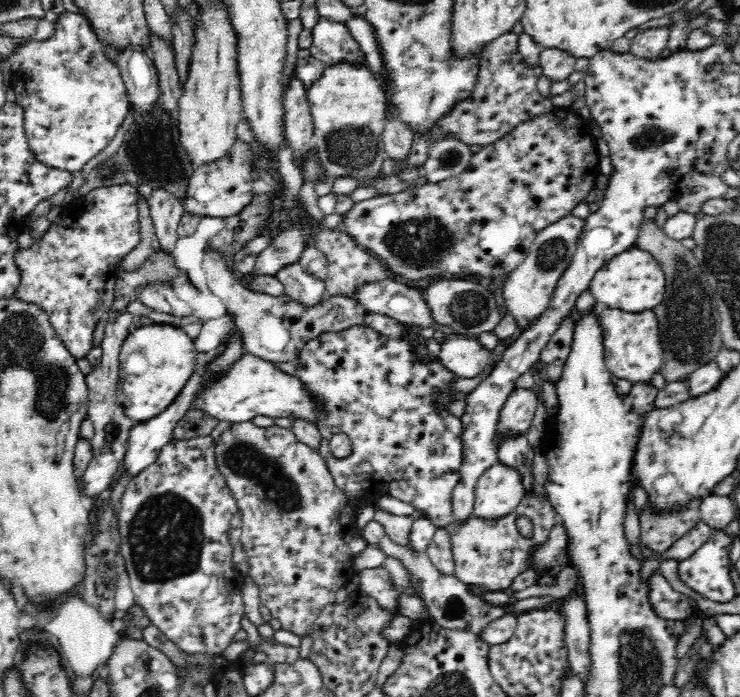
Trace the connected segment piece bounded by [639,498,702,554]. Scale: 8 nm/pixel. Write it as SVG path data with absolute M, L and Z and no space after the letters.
M702 498L692 500L688 510L684 510L680 514L657 516L657 514L651 512L649 506L642 509L639 513L641 545L652 550L652 552L656 552L656 554L665 552L667 548L672 546L673 542L682 538L688 530L701 520L700 501L702 501Z

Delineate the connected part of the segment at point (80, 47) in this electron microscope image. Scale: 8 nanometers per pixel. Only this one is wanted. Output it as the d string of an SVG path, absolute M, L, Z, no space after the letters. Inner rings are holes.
M65 11L59 15L57 22L54 23L54 27L56 27L56 34L54 34L52 38L48 38L48 40L44 41L26 42L26 44L24 44L24 46L22 46L22 48L14 54L14 56L7 58L7 63L11 68L12 74L10 86L14 89L14 91L16 91L16 102L24 110L25 132L27 134L27 140L29 146L31 147L32 153L37 159L40 159L40 161L46 163L48 166L56 167L59 170L68 170L70 173L73 173L76 171L81 171L82 167L91 158L94 158L94 156L100 154L100 152L103 152L103 150L110 144L111 140L114 136L116 136L116 132L118 132L118 129L126 118L126 115L130 112L130 104L124 79L122 78L121 72L117 67L116 60L110 59L106 55L106 52L104 52L102 47L102 42L90 26L89 20L84 17L84 15Z

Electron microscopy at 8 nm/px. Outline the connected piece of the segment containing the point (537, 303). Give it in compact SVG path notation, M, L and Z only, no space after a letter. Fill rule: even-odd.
M571 214L547 226L537 234L524 261L504 278L502 300L506 304L507 313L511 316L510 322L514 323L520 332L532 328L534 322L538 322L550 308L560 277L572 263L584 225L585 220Z

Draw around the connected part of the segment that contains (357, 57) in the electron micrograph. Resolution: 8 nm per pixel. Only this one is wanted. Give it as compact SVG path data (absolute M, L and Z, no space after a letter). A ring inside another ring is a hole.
M319 16L311 33L312 44L309 48L311 55L324 64L329 65L338 61L364 63L358 43L344 23Z

